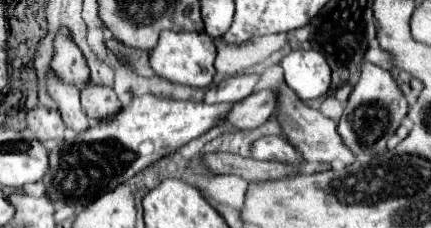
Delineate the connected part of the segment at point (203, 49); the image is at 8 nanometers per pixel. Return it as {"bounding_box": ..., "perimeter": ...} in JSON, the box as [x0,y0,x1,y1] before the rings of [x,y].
{"bounding_box":[149,30,215,88],"perimeter":[[[163,30],[159,36],[159,44],[151,50],[149,62],[155,74],[161,78],[167,78],[171,82],[185,84],[185,86],[207,88],[215,76],[213,60],[215,60],[215,44],[213,44],[213,38],[209,38],[205,32]]]}

